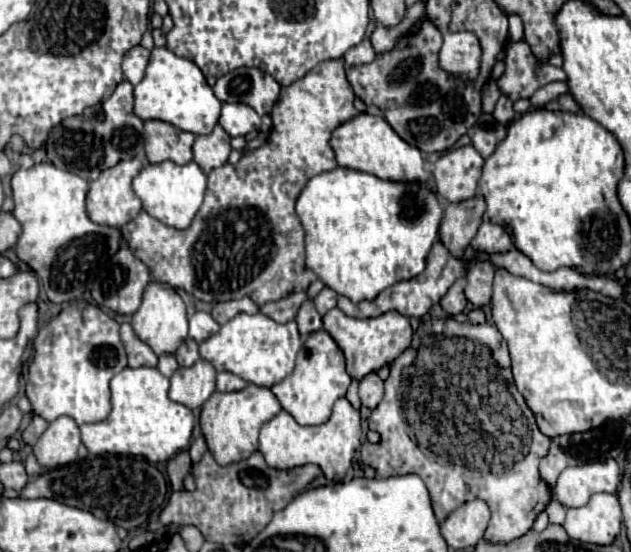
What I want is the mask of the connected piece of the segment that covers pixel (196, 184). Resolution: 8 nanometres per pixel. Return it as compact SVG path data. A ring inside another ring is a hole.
M170 160L162 164L150 164L146 166L132 182L132 188L136 196L142 200L144 210L152 216L158 218L162 224L176 228L176 230L186 230L196 216L196 212L202 206L204 190L206 190L206 176L198 168L196 162L188 162L184 166L174 164Z

